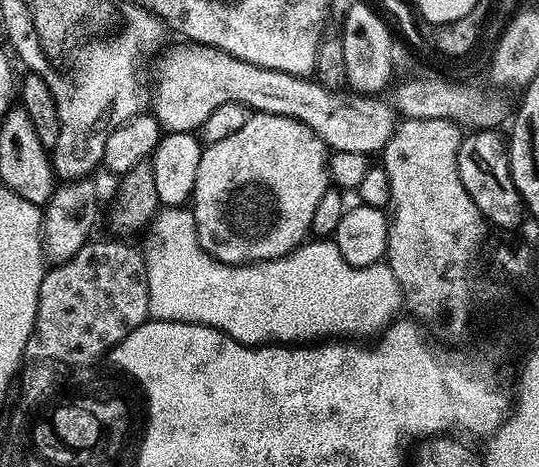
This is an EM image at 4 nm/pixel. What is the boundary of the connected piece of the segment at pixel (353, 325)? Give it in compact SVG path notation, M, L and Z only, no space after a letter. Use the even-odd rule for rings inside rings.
M180 206L178 208L160 207L155 213L149 227L146 229L147 241L141 244L143 261L147 263L147 281L149 282L149 310L151 311L150 319L168 320L169 322L185 322L186 324L204 324L210 328L216 328L225 333L229 338L233 338L242 344L290 344L298 345L300 342L313 342L318 338L367 338L370 332L378 333L387 327L392 320L396 319L395 312L405 304L405 297L401 286L397 282L397 274L386 262L377 264L363 264L352 262L343 255L343 249L338 243L331 238L315 238L310 242L304 242L291 252L286 252L283 256L275 260L263 260L259 264L223 264L215 260L212 256L204 251L199 245L195 219L191 213L190 207Z

